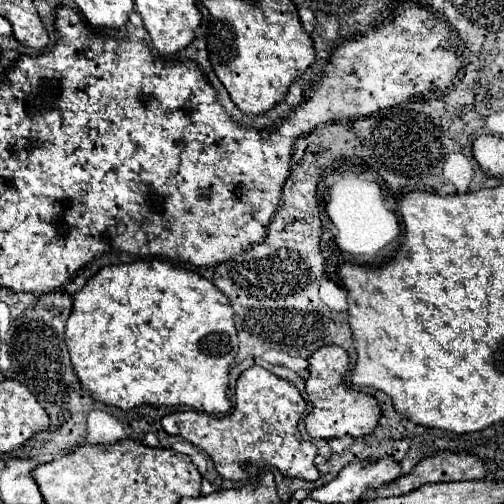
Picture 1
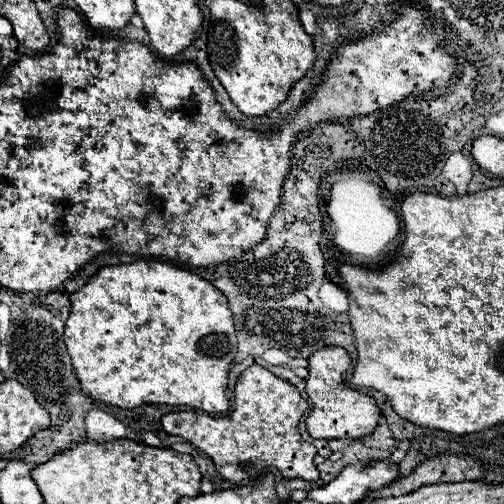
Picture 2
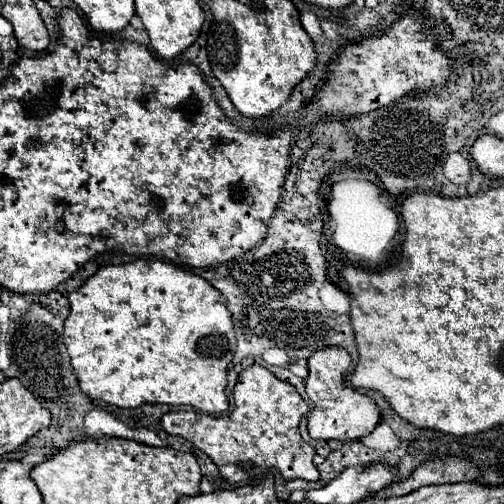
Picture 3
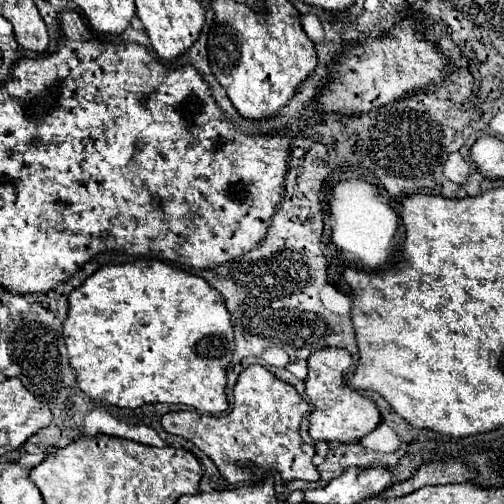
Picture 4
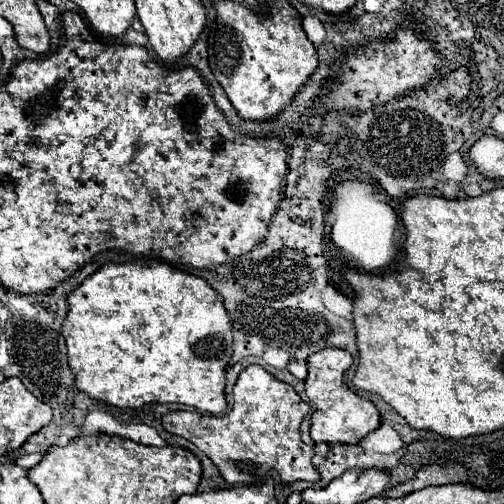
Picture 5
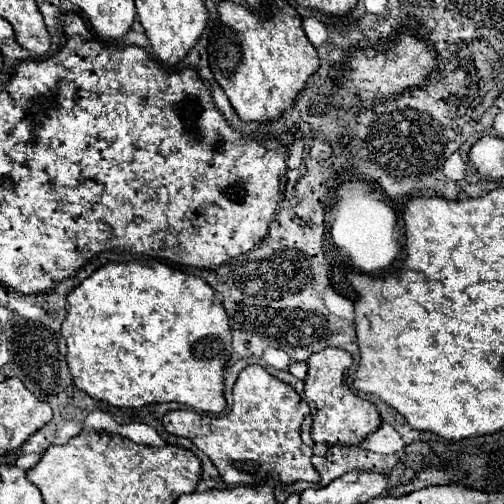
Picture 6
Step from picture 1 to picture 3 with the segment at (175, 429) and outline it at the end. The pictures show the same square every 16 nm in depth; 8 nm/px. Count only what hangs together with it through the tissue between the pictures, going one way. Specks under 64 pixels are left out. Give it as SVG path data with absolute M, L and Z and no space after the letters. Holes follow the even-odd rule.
M252 364L236 382L236 408L232 412L224 416L210 416L196 410L168 412L162 416L162 428L208 454L230 484L260 480L268 468L276 468L284 480L302 478L316 482L320 478L312 464L316 448L304 442L298 432L298 424L306 412L308 404L290 382L276 378L264 366Z

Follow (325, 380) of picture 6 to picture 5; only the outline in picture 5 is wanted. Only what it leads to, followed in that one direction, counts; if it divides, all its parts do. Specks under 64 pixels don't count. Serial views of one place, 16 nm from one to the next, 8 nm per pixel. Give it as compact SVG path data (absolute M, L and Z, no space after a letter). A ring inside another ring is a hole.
M324 348L308 358L306 376L306 396L314 404L310 416L310 436L314 442L338 442L338 444L358 444L366 434L380 426L380 414L368 398L358 396L344 384L344 370L352 366L352 356L340 348ZM332 420L340 420L330 424Z

